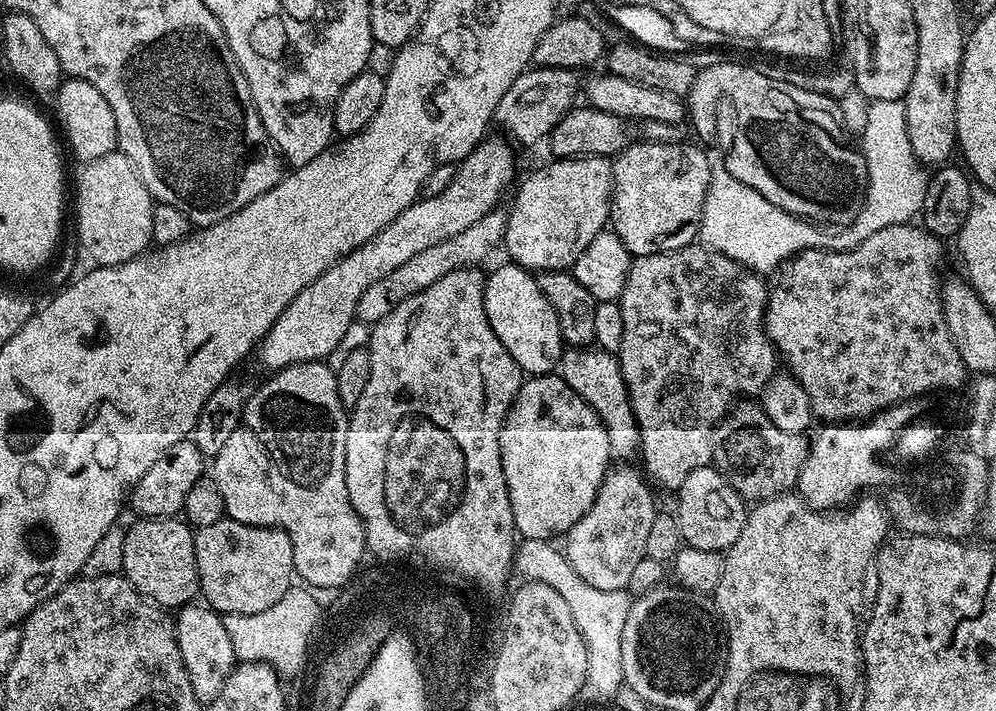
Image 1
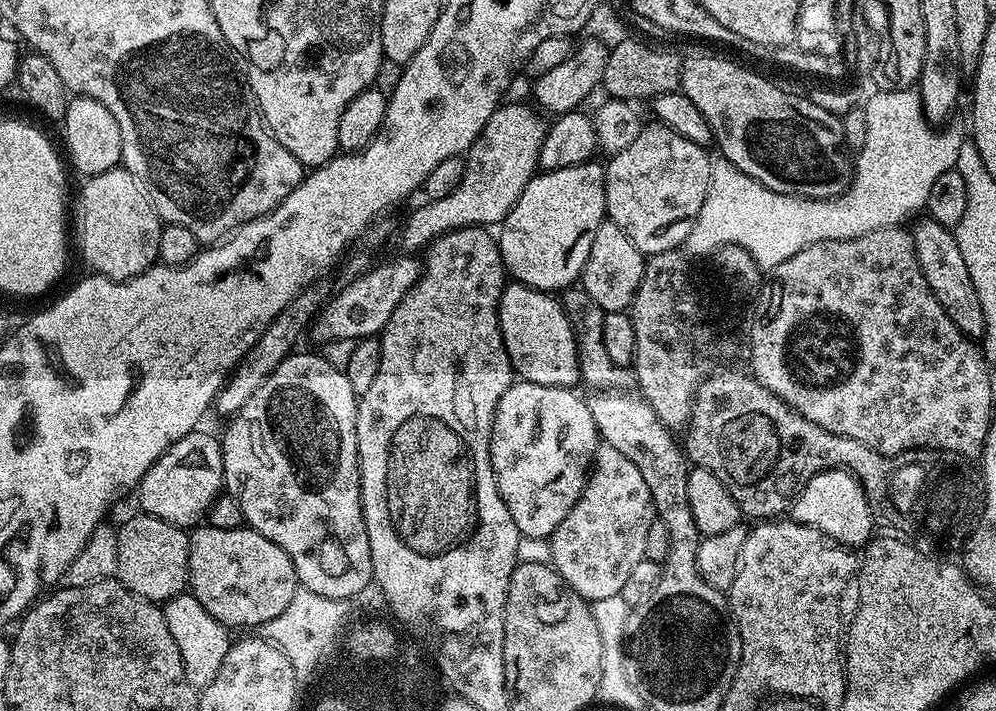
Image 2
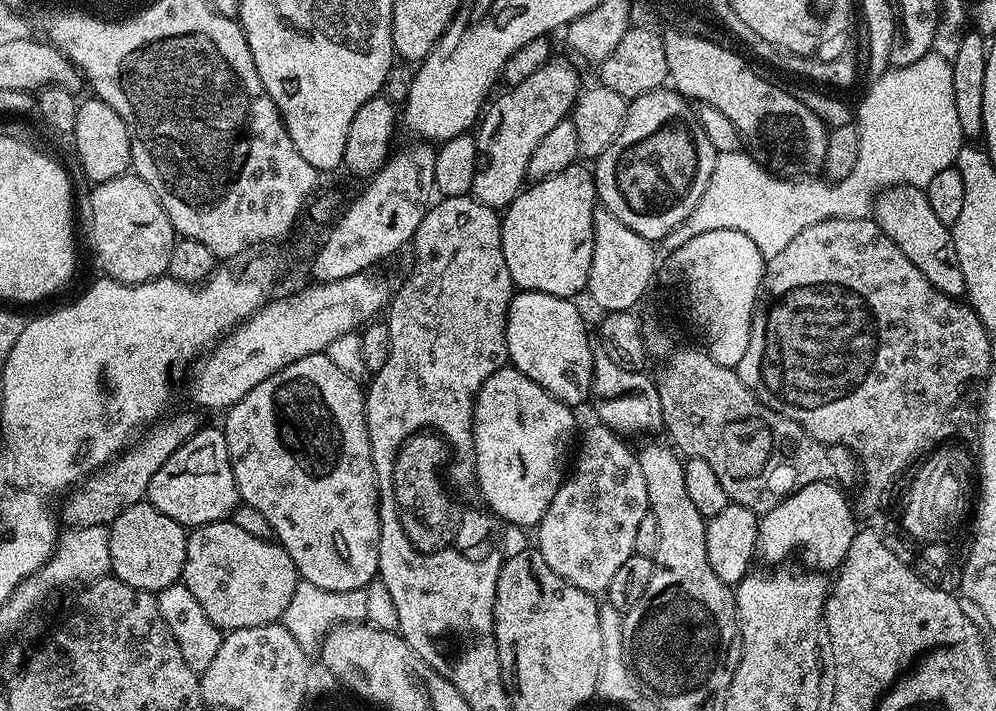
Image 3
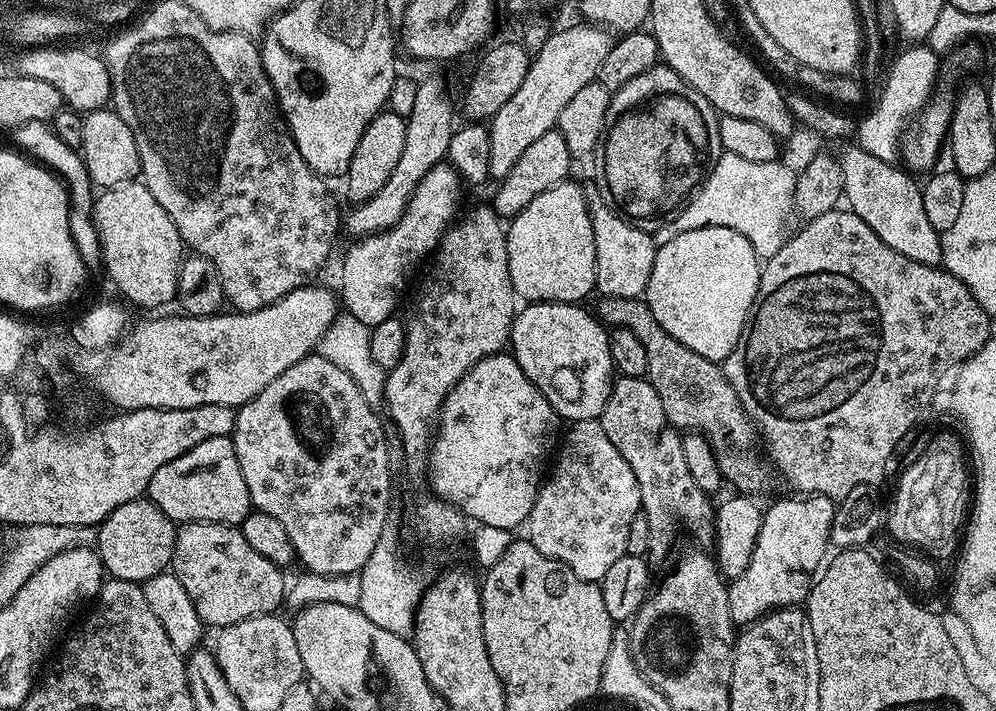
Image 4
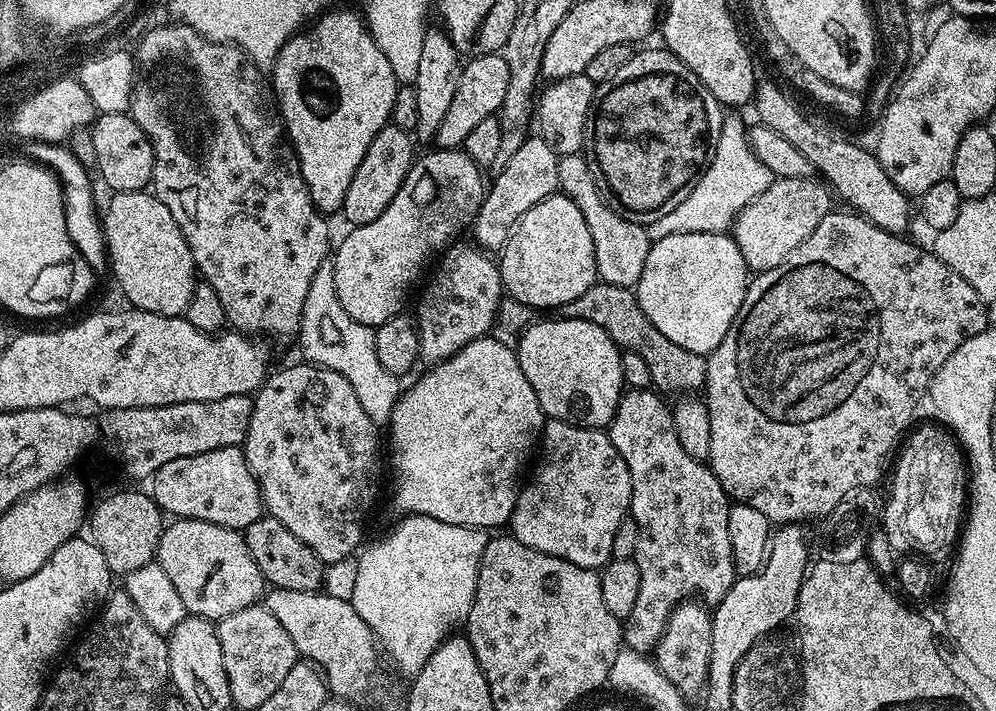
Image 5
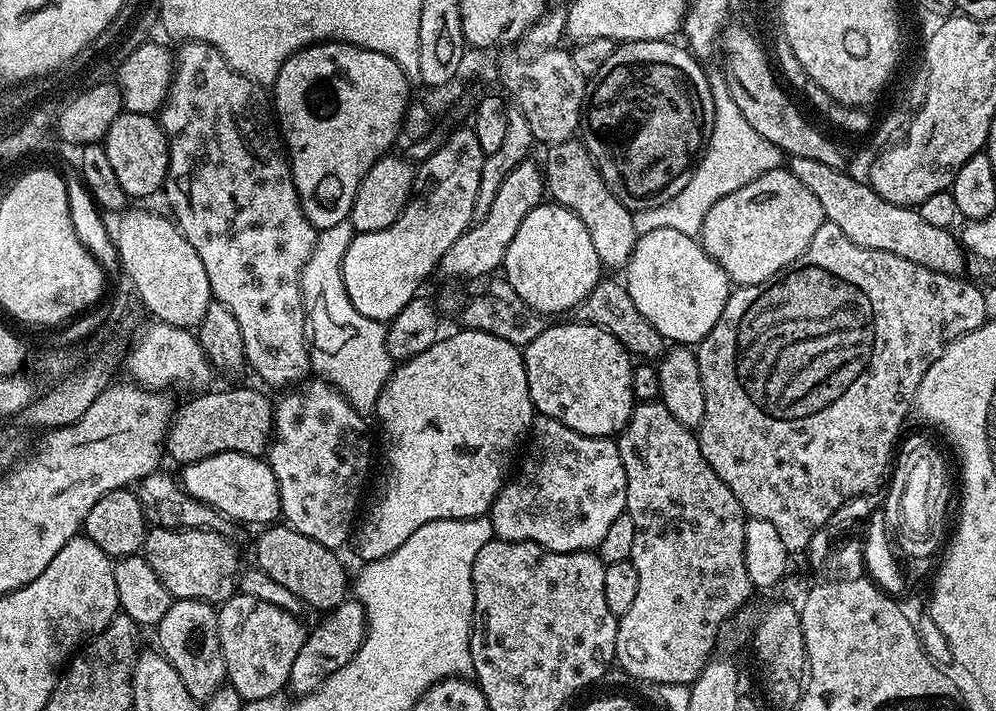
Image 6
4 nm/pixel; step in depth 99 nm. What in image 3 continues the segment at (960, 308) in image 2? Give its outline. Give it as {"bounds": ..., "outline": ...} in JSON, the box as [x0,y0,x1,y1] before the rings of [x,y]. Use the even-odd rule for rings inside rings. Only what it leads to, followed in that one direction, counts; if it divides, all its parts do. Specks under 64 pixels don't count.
{"bounds":[874,184,965,298],"outline":[[[897,184],[895,188],[884,189],[874,201],[874,219],[876,225],[894,242],[894,246],[898,246],[898,250],[902,250],[902,254],[906,254],[906,258],[910,258],[910,262],[922,270],[922,274],[939,292],[953,298],[965,295],[962,270],[952,247],[949,225],[934,215],[925,189],[909,184]]]}

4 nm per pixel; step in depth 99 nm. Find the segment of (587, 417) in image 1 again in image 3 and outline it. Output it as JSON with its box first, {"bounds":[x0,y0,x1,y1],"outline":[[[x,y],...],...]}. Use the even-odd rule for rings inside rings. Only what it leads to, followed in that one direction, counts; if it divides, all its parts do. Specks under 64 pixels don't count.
{"bounds":[472,366,577,530],"outline":[[[511,366],[502,367],[494,374],[490,374],[490,378],[486,378],[486,382],[482,382],[482,386],[476,391],[476,398],[472,405],[472,441],[474,442],[476,488],[478,489],[478,496],[493,517],[499,518],[499,516],[501,516],[501,518],[504,519],[503,523],[505,525],[517,524],[518,527],[525,530],[535,529],[536,525],[540,523],[542,514],[546,514],[546,510],[550,506],[554,494],[558,494],[560,485],[564,483],[566,475],[566,464],[564,468],[564,459],[566,459],[567,456],[569,459],[570,449],[573,447],[574,437],[577,435],[576,416],[572,412],[575,411],[573,411],[569,405],[563,404],[561,400],[554,398],[546,390],[542,390],[542,386],[538,386],[538,382],[526,378],[526,374],[522,374],[517,368]]]}

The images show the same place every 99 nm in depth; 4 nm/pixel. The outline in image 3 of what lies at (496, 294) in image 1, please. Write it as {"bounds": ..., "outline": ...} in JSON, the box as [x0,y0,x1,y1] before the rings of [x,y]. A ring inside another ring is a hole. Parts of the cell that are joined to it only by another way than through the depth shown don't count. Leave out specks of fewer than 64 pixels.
{"bounds":[506,291,594,406],"outline":[[[517,291],[508,303],[506,346],[511,367],[563,404],[577,406],[592,394],[594,340],[588,337],[583,314],[572,304],[567,296]]]}

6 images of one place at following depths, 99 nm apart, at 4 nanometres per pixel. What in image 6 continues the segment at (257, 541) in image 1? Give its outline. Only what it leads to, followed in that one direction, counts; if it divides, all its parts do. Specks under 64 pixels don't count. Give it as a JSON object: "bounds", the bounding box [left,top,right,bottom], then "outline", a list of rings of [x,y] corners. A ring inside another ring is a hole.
{"bounds":[142,527,242,606],"outline":[[[149,527],[148,532],[144,535],[144,546],[142,554],[146,558],[146,562],[150,562],[150,567],[154,569],[154,574],[158,574],[158,582],[162,582],[162,586],[166,586],[168,593],[177,600],[206,600],[213,606],[219,606],[227,602],[231,596],[237,595],[238,577],[242,572],[242,563],[240,564],[240,556],[236,553],[234,545],[228,541],[229,537],[225,533],[215,531],[211,528],[158,528]]]}

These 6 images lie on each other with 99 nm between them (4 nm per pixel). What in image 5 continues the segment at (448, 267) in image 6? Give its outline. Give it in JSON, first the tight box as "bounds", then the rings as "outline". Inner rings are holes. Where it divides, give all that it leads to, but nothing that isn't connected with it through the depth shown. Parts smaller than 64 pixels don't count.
{"bounds":[471,134,560,254],"outline":[[[539,134],[529,135],[528,139],[518,146],[518,151],[510,154],[510,162],[502,166],[495,173],[496,177],[487,185],[484,200],[472,221],[471,239],[489,254],[499,253],[508,245],[512,231],[518,226],[522,214],[538,202],[557,195],[560,183],[558,182],[558,162],[560,156],[552,149],[544,137]]]}

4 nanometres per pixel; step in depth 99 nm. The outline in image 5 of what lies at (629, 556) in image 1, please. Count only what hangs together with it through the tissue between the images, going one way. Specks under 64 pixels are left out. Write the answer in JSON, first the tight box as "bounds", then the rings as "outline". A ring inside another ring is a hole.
{"bounds":[510,419,632,569],"outline":[[[545,419],[544,430],[538,441],[536,469],[532,477],[516,495],[516,505],[510,521],[511,535],[519,544],[574,562],[574,566],[603,569],[612,559],[614,534],[618,526],[629,515],[632,507],[632,479],[622,454],[614,450],[607,431],[599,428],[579,428],[565,420]]]}

